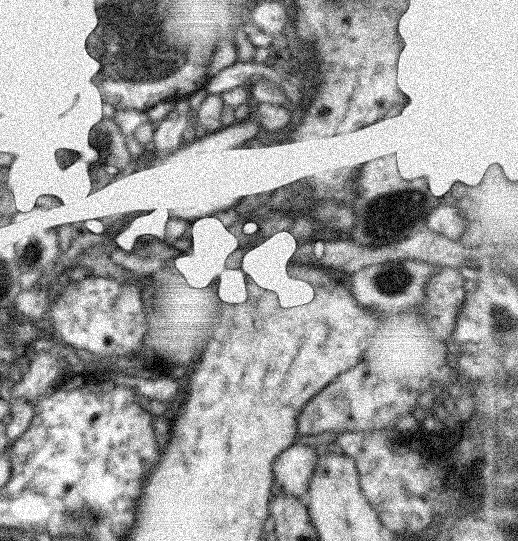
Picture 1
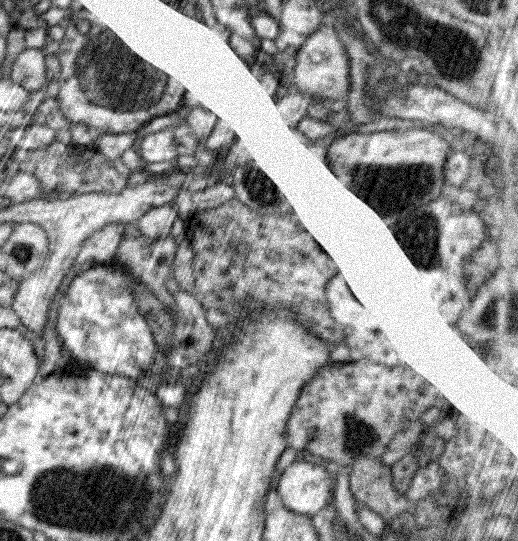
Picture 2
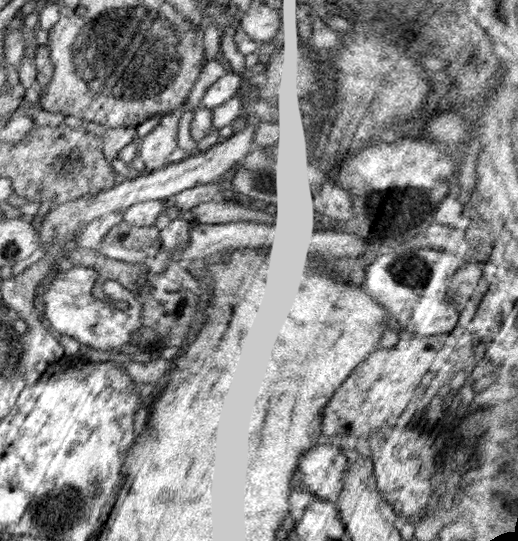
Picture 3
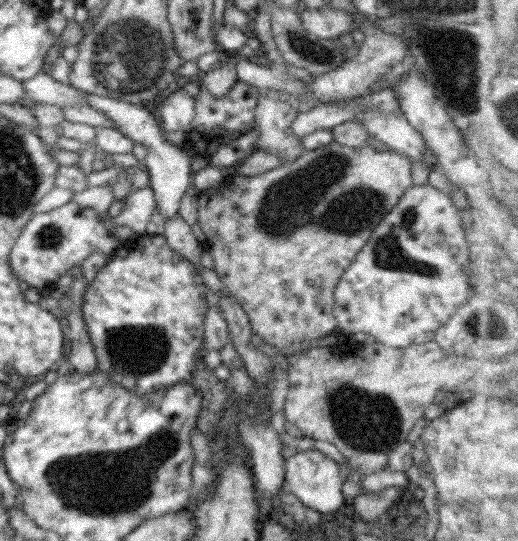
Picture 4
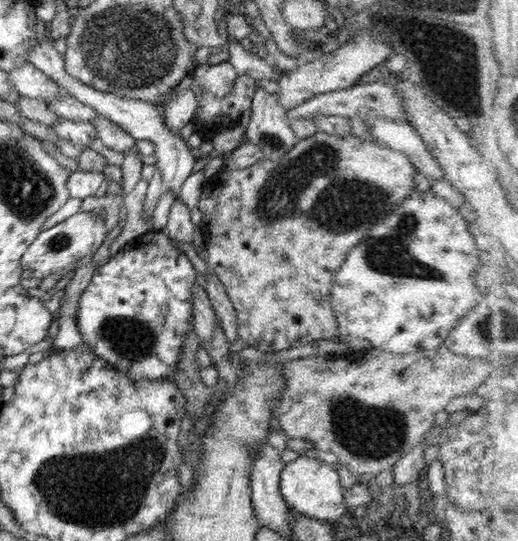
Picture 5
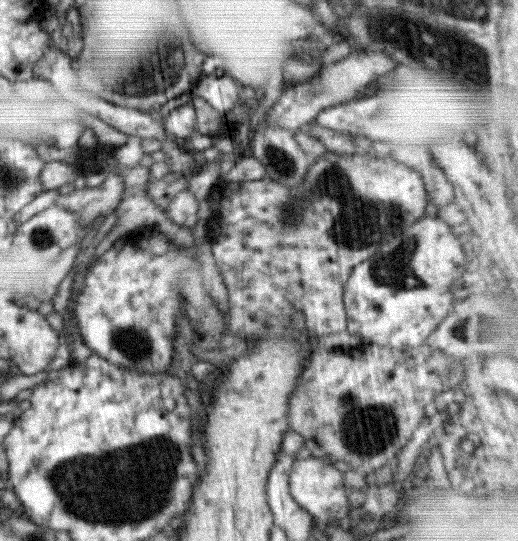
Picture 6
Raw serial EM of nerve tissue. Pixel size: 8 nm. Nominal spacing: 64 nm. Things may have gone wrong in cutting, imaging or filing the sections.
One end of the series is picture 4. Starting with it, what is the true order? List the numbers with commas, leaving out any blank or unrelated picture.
4, 5, 6, 2, 3, 1

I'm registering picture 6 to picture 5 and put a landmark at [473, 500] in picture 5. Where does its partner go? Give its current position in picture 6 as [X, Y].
[473, 488]

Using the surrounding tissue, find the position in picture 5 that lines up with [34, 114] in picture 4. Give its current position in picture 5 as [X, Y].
[37, 113]

